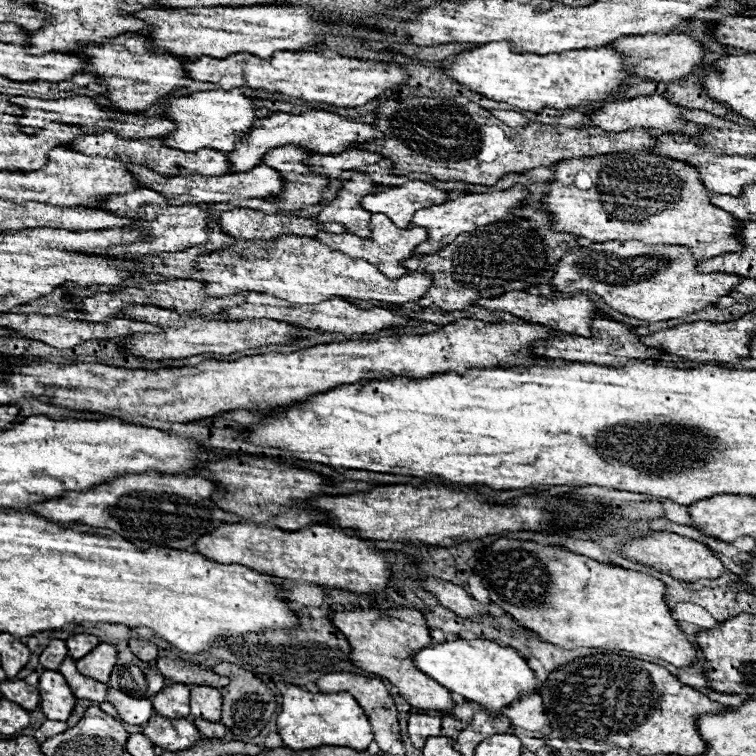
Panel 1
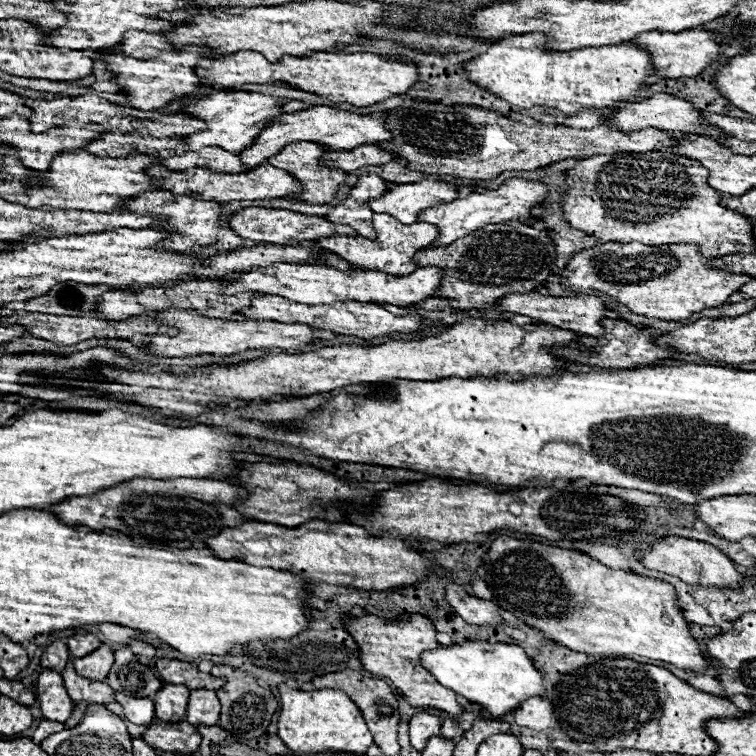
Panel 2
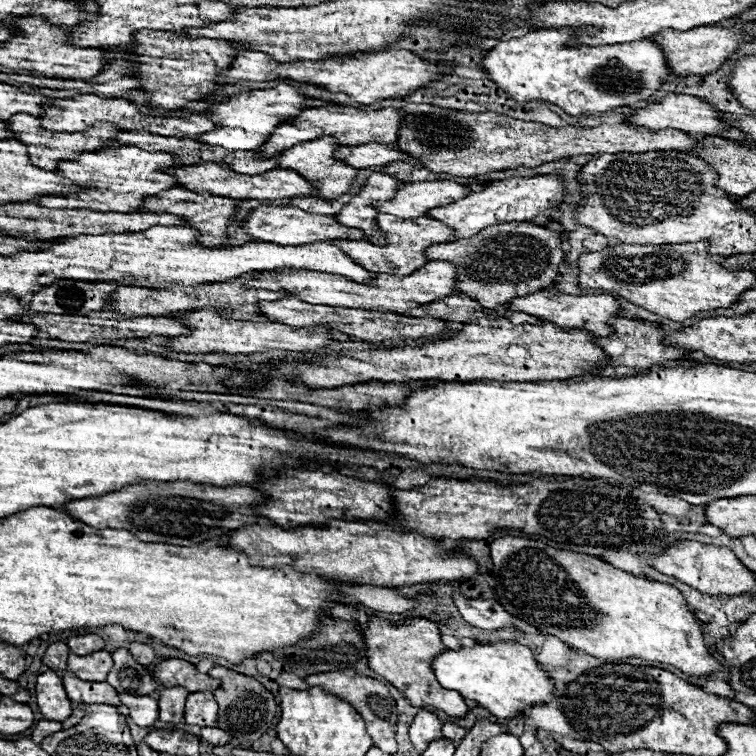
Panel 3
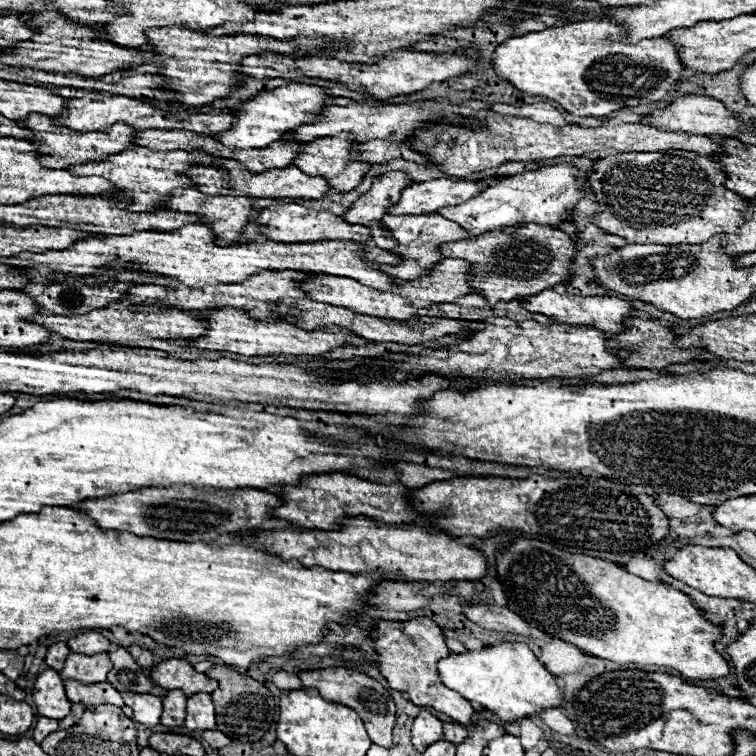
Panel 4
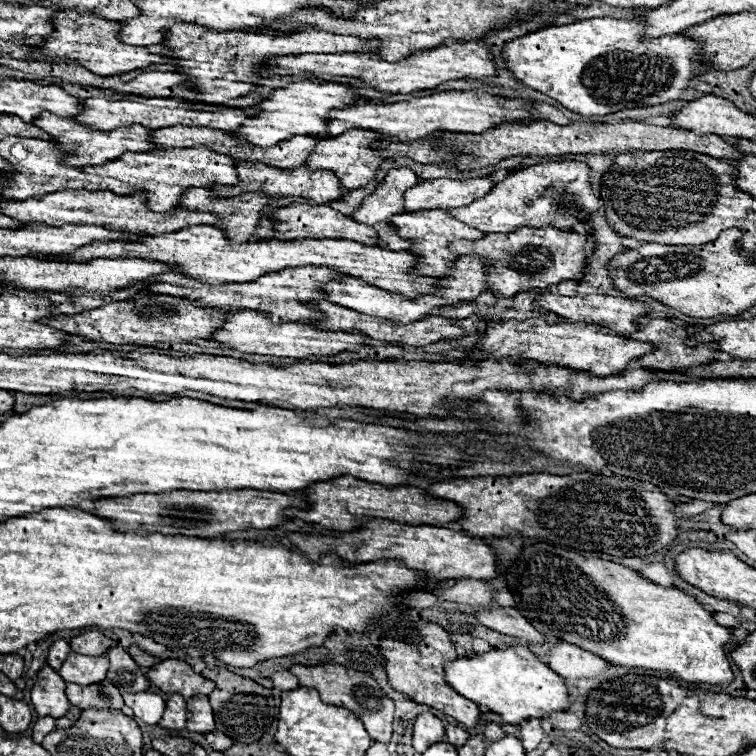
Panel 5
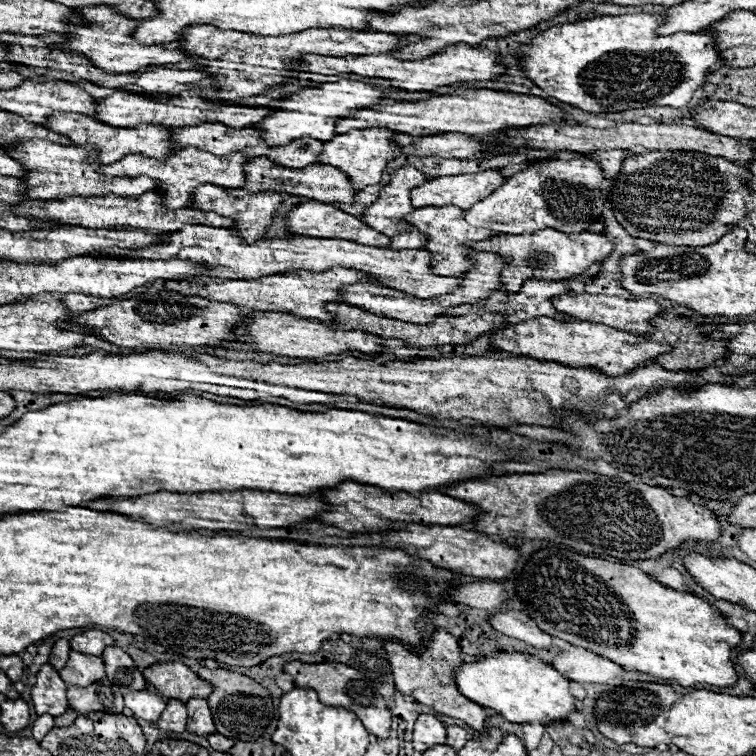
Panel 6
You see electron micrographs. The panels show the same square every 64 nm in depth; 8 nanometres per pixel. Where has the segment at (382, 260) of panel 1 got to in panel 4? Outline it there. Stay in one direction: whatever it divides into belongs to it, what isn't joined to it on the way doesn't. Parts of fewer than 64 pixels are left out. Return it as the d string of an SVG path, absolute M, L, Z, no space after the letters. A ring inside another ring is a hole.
M436 212L434 214L420 214L420 216L392 216L392 214L386 214L386 216L382 216L382 226L392 232L394 240L398 240L398 248L394 248L394 254L402 260L402 264L398 264L394 268L390 268L388 264L386 266L372 266L372 268L378 268L380 272L386 272L386 274L390 274L394 278L402 278L402 280L418 278L418 276L426 274L426 270L432 268L438 260L442 260L442 254L438 250L440 244L468 238L468 234L458 224L438 216Z

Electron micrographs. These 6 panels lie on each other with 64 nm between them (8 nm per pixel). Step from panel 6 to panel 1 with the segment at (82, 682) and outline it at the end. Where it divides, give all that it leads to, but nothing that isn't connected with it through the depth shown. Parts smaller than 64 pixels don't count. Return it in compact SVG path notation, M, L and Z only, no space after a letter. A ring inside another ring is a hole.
M100 642L98 648L94 648L94 652L90 652L90 656L84 656L82 660L76 660L78 672L82 672L84 676L90 676L98 682L108 684L110 672L114 668L118 660L118 650L114 644L108 642Z

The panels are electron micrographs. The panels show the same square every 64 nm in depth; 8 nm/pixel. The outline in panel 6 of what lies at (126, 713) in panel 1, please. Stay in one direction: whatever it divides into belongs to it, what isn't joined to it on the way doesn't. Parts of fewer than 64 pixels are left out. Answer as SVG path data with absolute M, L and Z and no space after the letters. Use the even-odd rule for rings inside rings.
M132 690L128 694L124 694L124 704L126 708L130 708L134 712L136 718L142 718L146 722L156 722L162 714L162 710L166 708L166 702L162 696L150 694L146 690Z

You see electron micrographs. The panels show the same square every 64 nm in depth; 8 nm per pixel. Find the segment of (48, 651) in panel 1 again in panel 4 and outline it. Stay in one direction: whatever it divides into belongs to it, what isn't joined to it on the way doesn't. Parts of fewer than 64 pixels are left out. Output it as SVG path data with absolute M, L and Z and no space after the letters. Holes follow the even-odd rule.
M58 642L58 644L52 644L48 648L48 654L46 654L46 664L48 668L52 670L62 670L64 668L64 662L66 662L66 656L70 654L70 648L66 646L66 642Z

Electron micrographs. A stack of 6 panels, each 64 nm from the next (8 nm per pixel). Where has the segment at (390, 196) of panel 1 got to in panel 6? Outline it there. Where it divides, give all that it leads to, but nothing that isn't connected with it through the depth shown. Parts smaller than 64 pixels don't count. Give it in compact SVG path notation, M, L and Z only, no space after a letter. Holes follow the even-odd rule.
M500 170L432 178L410 192L412 208L458 206L468 210L472 204L484 200L490 192L494 192L494 188L498 188L504 180L506 178L500 176Z

